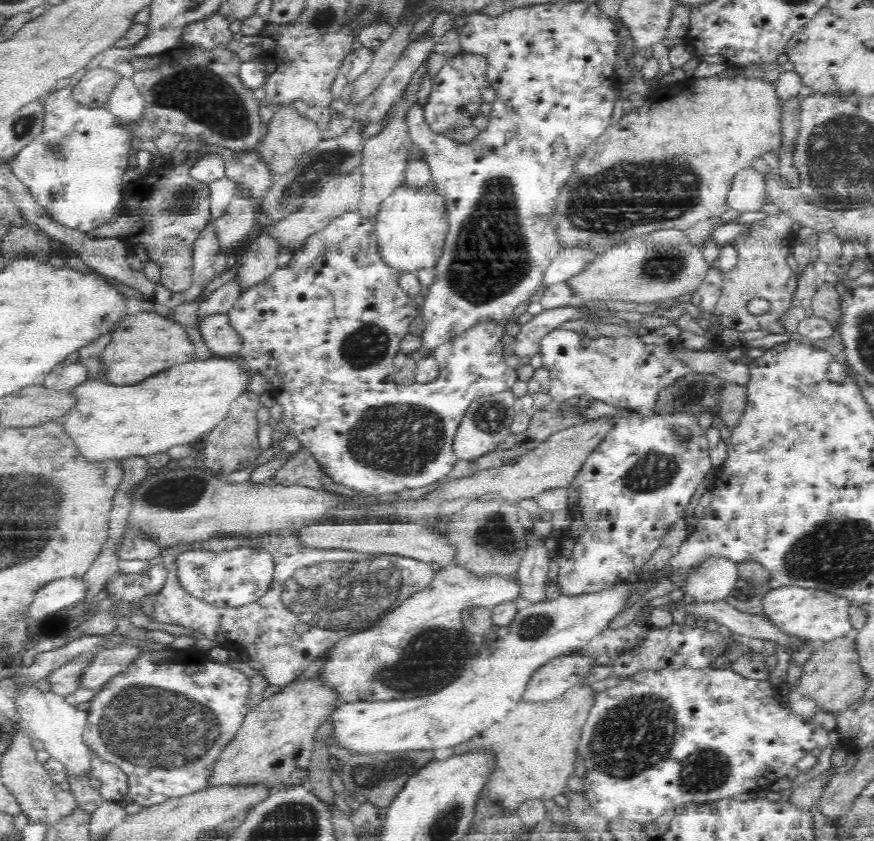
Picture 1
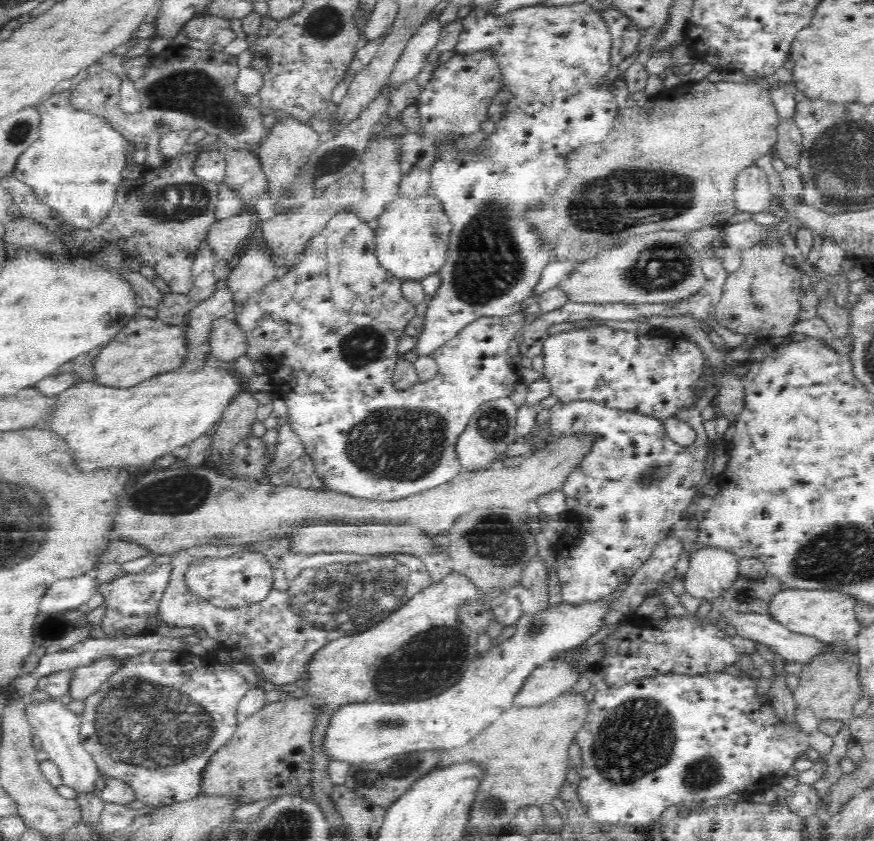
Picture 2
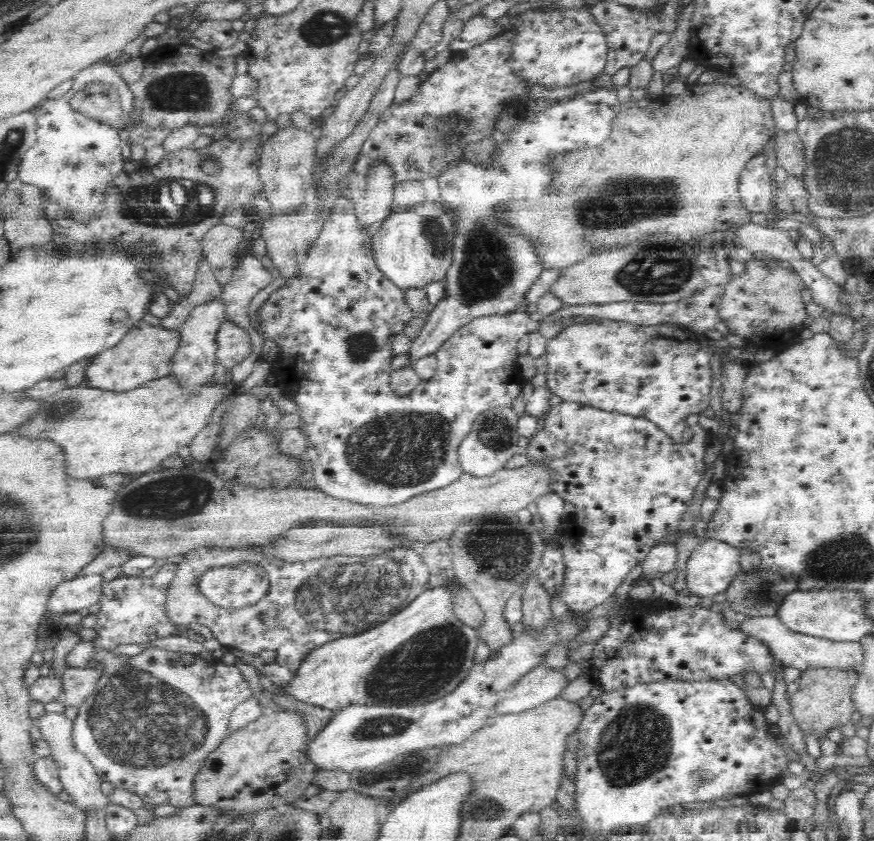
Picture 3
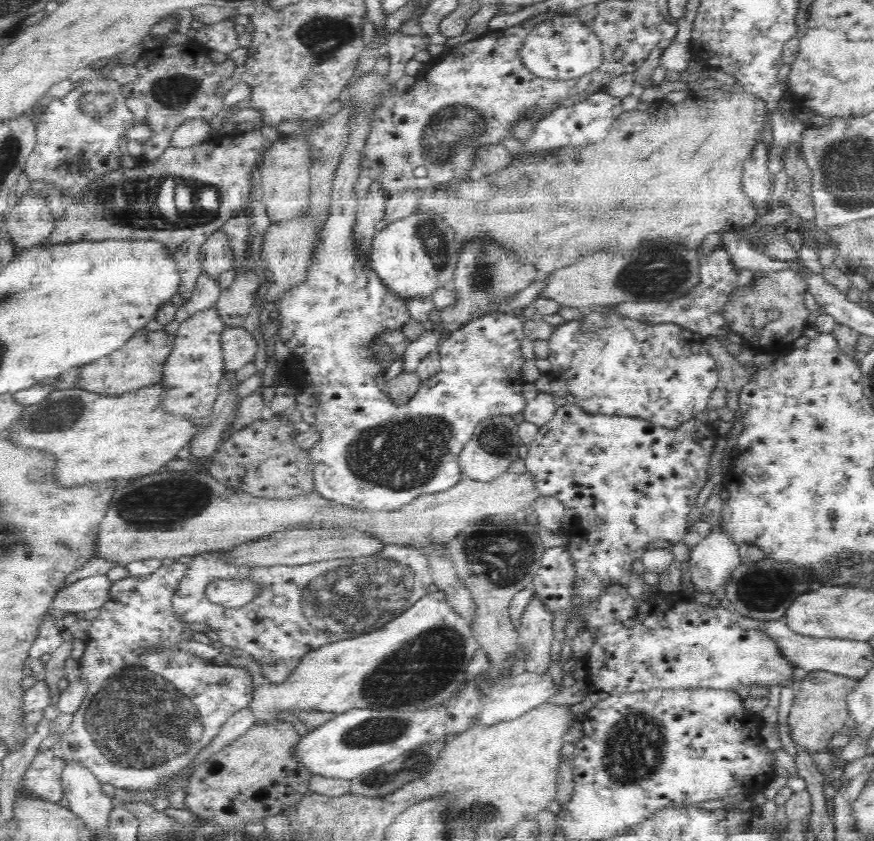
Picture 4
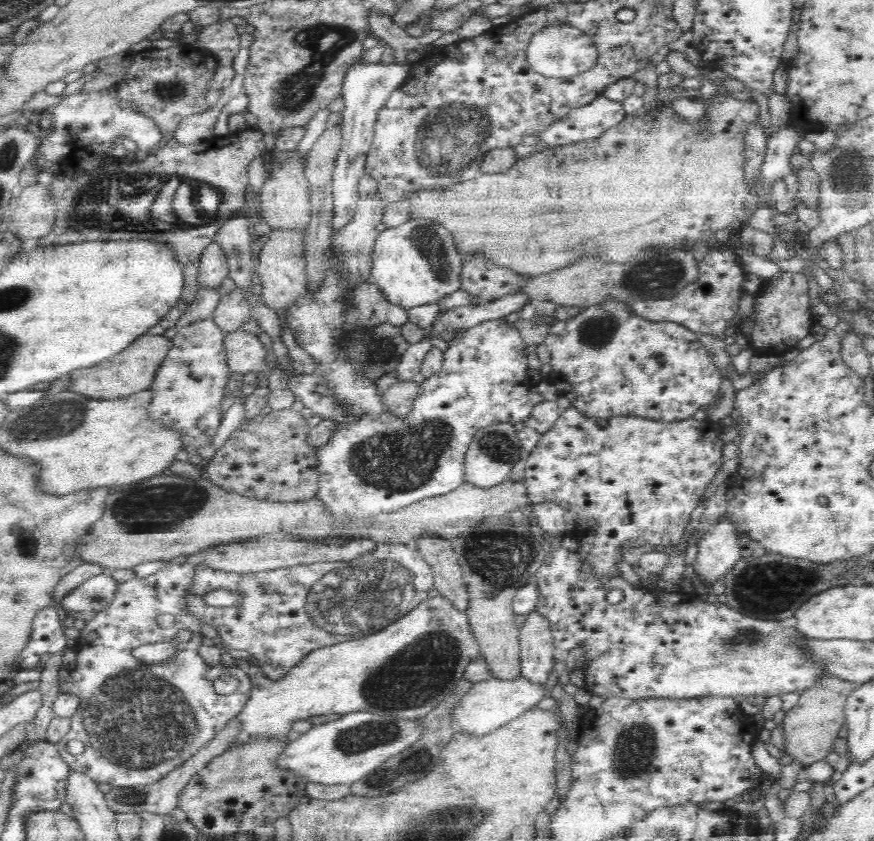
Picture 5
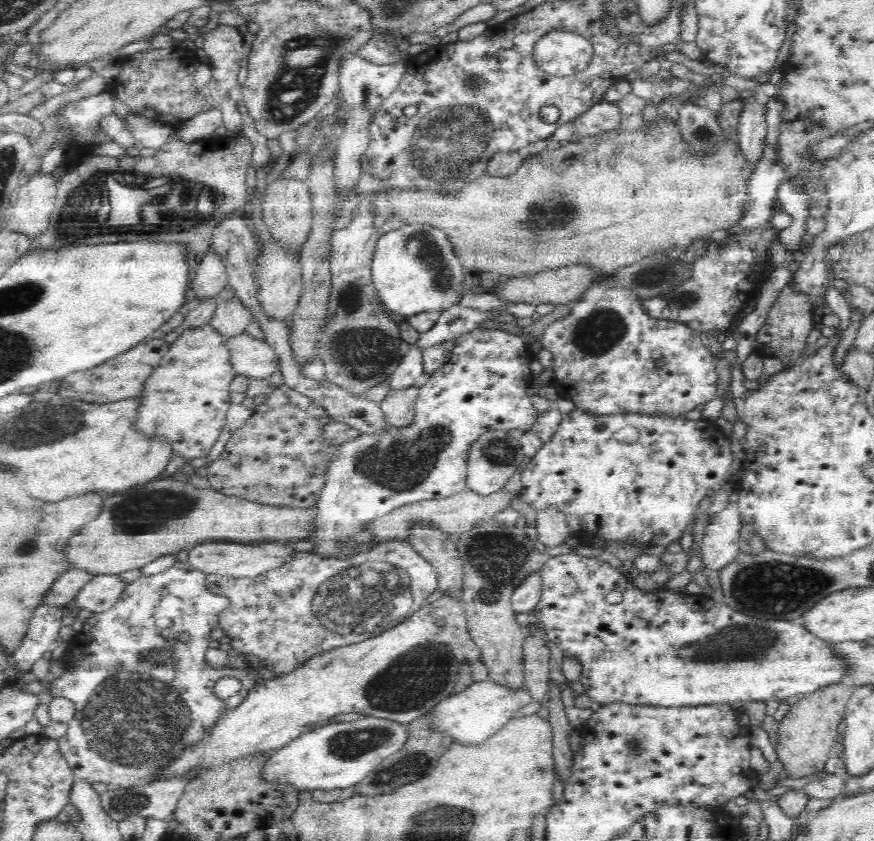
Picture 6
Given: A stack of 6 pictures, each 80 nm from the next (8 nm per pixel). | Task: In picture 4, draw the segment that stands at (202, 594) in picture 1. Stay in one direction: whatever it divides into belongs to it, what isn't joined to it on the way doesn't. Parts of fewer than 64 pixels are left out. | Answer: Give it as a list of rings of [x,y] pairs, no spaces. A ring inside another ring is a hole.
[[[216,576],[212,578],[204,593],[208,600],[228,608],[240,608],[260,596],[263,588],[253,576]]]

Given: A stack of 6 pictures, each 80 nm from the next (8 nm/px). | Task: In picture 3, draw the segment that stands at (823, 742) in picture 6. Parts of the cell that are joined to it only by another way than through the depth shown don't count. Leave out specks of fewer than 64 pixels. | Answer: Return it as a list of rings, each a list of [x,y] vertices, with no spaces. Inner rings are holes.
[[[813,667],[801,672],[798,679],[800,687],[790,698],[793,715],[803,732],[814,729],[820,737],[829,729],[840,728],[851,720],[852,714],[857,710],[854,703],[854,688],[858,676],[858,670],[833,667]]]

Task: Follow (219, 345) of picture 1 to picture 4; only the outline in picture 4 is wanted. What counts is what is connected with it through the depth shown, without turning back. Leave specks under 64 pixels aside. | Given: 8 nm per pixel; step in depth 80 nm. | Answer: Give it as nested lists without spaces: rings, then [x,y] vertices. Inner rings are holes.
[[[225,325],[219,339],[226,372],[236,371],[254,359],[257,344],[244,327]]]

